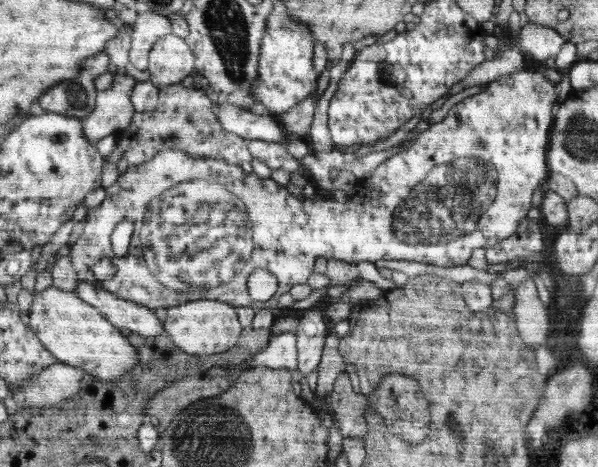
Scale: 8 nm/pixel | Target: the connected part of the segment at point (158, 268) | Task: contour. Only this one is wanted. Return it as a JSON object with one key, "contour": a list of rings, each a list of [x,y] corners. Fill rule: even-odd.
{"contour":[[[517,70],[509,76],[502,75],[498,80],[489,82],[486,90],[456,103],[441,122],[430,125],[410,146],[380,163],[377,169],[372,172],[370,178],[359,181],[348,192],[346,202],[338,202],[333,195],[325,194],[319,189],[316,190],[313,198],[294,197],[286,190],[284,185],[277,183],[272,178],[260,178],[247,167],[228,164],[215,158],[190,156],[181,150],[160,151],[150,160],[142,162],[142,164],[129,165],[114,184],[105,187],[106,196],[104,202],[97,208],[88,209],[84,232],[82,232],[76,245],[71,248],[70,259],[80,281],[98,285],[98,281],[96,281],[91,269],[93,262],[105,256],[112,257],[114,254],[111,249],[113,231],[120,222],[131,221],[134,224],[135,232],[130,244],[130,254],[122,256],[122,258],[112,257],[112,263],[116,265],[117,269],[116,275],[111,280],[100,283],[100,286],[118,298],[135,302],[138,305],[146,306],[159,312],[171,305],[181,305],[200,299],[225,302],[233,307],[272,308],[278,312],[278,299],[280,296],[286,294],[296,284],[306,284],[312,272],[315,271],[315,262],[318,258],[324,258],[326,261],[333,258],[334,260],[342,260],[356,265],[358,262],[374,263],[376,260],[410,260],[438,267],[464,266],[464,264],[468,264],[474,248],[490,248],[503,238],[514,234],[519,222],[524,217],[528,217],[530,208],[533,208],[532,192],[545,183],[550,173],[546,150],[556,110],[554,102],[556,102],[557,91],[558,84],[546,79],[540,71]],[[257,269],[268,270],[278,279],[276,294],[266,302],[256,302],[249,296],[248,277],[250,273]]]}

